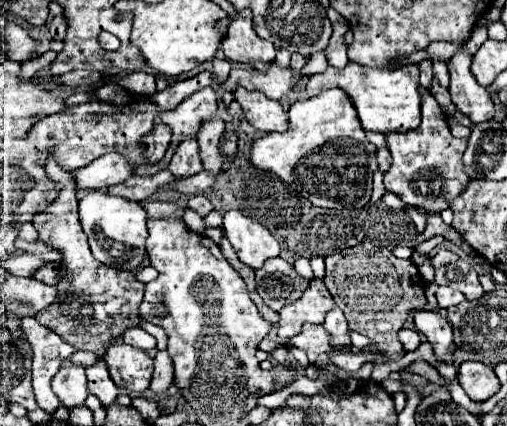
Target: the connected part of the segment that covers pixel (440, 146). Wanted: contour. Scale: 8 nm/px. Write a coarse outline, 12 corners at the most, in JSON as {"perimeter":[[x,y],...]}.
{"perimeter":[[421,87],[421,125],[387,133],[385,187],[439,213],[469,185],[467,139]]}

